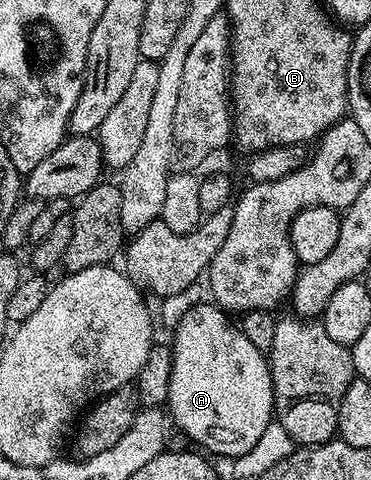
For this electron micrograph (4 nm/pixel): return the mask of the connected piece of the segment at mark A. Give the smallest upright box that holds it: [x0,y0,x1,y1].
[167,302,275,458]

